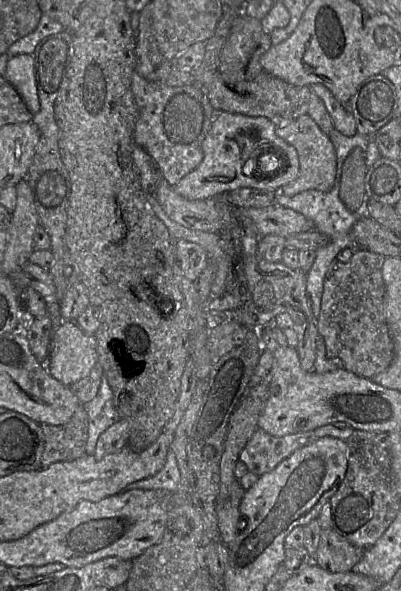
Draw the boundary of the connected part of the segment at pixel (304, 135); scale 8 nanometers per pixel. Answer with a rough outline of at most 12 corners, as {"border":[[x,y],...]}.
{"border":[[309,115],[275,134],[296,156],[296,175],[276,196],[329,191],[336,159],[328,136]]}

